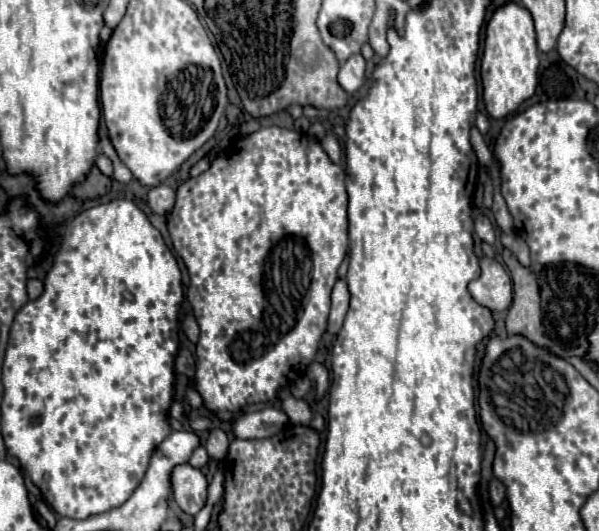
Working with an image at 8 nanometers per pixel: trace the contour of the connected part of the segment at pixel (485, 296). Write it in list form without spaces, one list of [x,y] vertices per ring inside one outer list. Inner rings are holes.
[[[481,257],[481,275],[469,283],[471,297],[489,311],[505,311],[513,301],[511,277],[503,265],[491,257]]]

